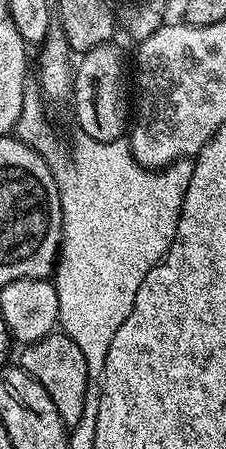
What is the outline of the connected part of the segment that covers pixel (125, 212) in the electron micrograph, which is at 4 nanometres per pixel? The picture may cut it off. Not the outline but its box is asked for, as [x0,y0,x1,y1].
[55,134,193,382]

